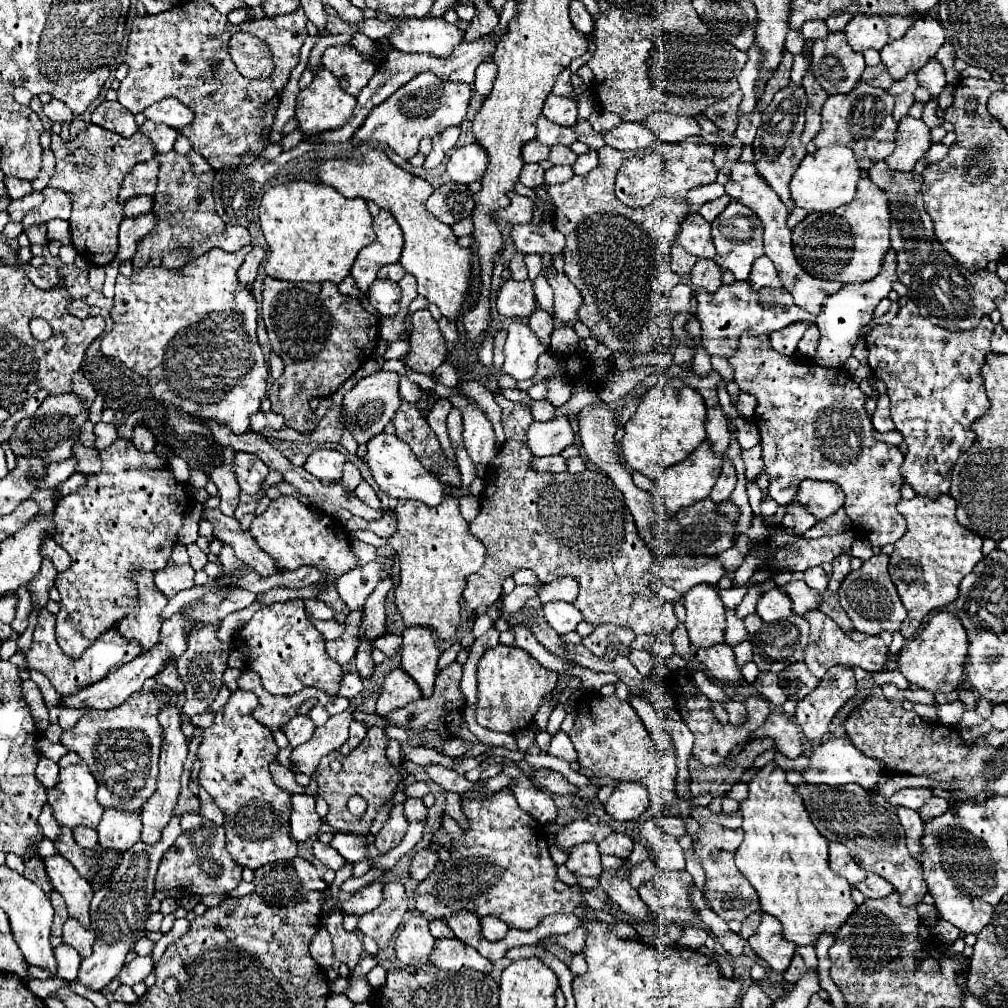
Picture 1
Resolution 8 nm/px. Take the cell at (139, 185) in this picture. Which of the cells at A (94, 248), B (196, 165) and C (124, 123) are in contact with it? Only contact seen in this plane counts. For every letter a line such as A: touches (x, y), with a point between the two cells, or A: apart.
A: touches (125, 176)
B: touches (157, 174)
C: apart

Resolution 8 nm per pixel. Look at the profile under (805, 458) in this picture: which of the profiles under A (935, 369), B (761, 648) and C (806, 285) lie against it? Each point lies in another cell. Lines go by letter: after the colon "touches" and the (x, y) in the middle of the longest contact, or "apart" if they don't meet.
A: touches (900, 469)
B: apart
C: apart

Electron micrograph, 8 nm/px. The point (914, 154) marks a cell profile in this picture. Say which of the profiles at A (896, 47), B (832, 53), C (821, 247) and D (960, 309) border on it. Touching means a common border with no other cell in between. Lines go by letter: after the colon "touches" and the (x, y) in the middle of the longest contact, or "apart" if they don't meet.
A: apart
B: apart
C: apart
D: touches (896, 170)

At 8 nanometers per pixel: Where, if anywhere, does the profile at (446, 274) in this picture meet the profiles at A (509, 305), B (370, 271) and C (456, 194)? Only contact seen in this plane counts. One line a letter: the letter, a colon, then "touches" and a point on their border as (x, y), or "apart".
A: apart
B: touches (400, 230)
C: touches (432, 213)

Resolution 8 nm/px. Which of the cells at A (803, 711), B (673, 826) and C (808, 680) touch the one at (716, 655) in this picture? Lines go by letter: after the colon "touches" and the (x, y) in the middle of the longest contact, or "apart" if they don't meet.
A: apart
B: apart
C: apart

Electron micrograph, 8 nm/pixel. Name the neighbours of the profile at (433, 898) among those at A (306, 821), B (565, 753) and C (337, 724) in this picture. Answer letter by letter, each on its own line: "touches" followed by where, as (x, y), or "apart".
A: apart
B: apart
C: apart

